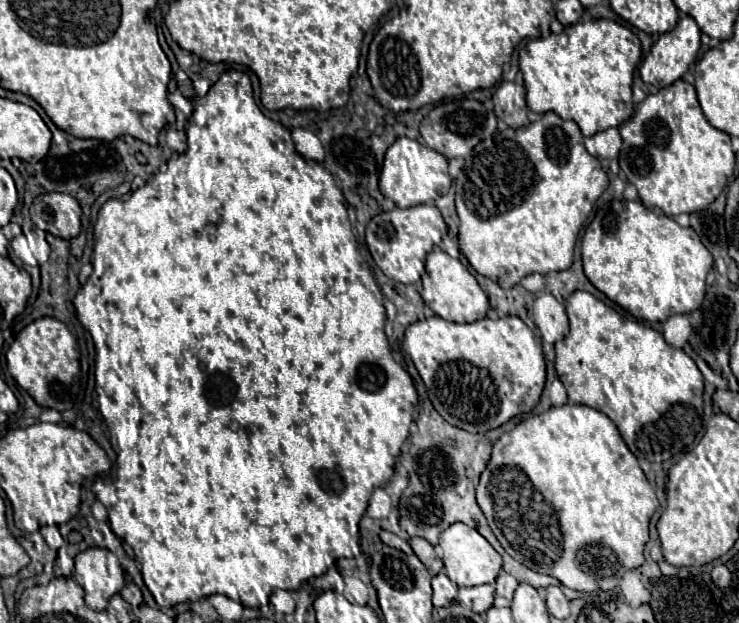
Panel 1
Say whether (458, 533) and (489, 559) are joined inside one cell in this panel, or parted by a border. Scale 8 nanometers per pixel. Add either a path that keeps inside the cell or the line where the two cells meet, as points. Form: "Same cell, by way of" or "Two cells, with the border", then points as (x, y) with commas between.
Same cell, by way of (470, 550)

